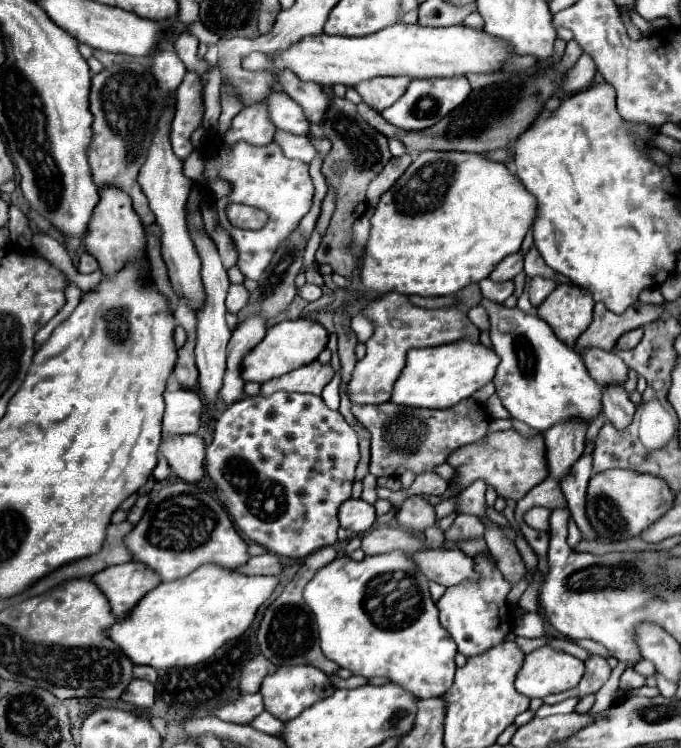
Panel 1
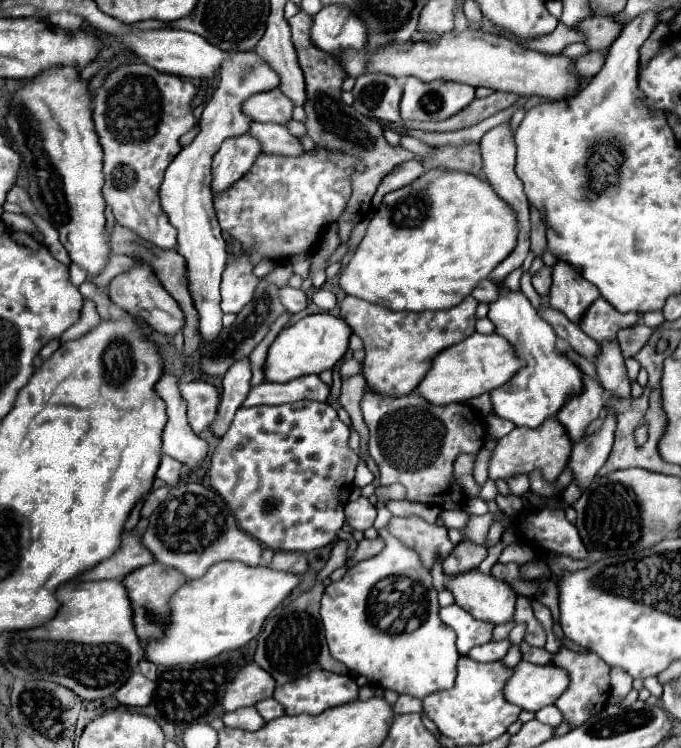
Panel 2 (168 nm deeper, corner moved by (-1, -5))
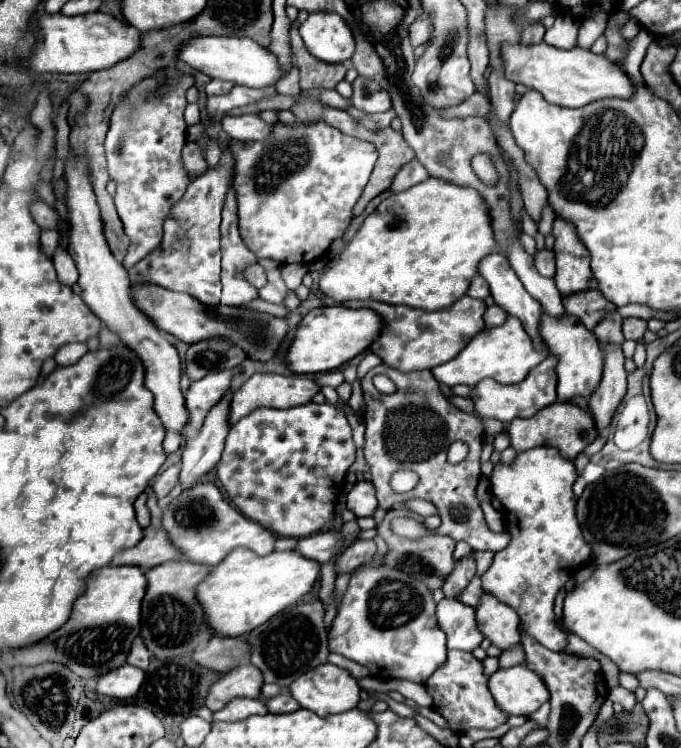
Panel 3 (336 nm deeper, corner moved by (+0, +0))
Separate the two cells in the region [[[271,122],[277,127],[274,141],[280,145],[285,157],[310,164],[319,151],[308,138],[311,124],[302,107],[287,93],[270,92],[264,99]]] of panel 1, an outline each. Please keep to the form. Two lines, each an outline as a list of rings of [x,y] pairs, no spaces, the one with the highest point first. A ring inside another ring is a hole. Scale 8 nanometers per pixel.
[[[272,91],[264,102],[271,122],[276,125],[277,130],[291,132],[302,137],[309,136],[312,123],[306,119],[302,107],[287,93]]]
[[[278,130],[275,132],[274,141],[280,145],[280,150],[283,150],[288,159],[310,164],[319,155],[319,151],[308,137]]]

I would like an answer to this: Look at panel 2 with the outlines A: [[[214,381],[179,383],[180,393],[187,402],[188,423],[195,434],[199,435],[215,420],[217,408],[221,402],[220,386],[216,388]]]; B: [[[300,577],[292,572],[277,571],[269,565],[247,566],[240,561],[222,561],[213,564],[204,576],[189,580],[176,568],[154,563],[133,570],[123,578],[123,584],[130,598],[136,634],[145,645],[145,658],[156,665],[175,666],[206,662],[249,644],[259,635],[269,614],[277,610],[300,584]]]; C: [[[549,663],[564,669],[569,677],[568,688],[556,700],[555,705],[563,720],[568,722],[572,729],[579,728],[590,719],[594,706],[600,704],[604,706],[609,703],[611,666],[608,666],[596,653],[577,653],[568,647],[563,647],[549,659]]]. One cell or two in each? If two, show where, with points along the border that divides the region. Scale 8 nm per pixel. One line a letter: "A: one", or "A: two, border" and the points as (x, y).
A: one
B: two, border (190, 580), (184, 583), (170, 598), (170, 621), (164, 629), (163, 635), (145, 645)
C: one

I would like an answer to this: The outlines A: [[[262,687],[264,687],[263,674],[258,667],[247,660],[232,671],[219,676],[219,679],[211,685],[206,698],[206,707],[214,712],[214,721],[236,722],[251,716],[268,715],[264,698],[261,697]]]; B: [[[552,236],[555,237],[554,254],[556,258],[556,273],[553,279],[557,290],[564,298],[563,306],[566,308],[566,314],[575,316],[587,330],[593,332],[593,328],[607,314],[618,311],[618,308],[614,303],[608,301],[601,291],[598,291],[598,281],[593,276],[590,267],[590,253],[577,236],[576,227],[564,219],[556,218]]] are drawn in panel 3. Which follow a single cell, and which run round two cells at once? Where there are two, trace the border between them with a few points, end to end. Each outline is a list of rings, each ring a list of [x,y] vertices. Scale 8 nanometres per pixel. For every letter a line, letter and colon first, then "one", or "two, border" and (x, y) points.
A: two, border (260, 697), (236, 697), (214, 712)
B: two, border (597, 288), (581, 290), (564, 298)

